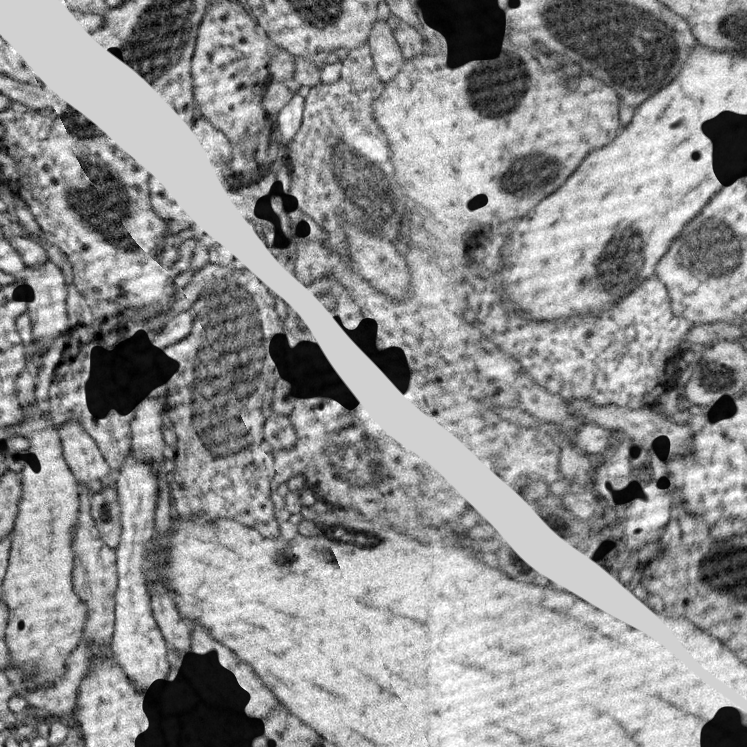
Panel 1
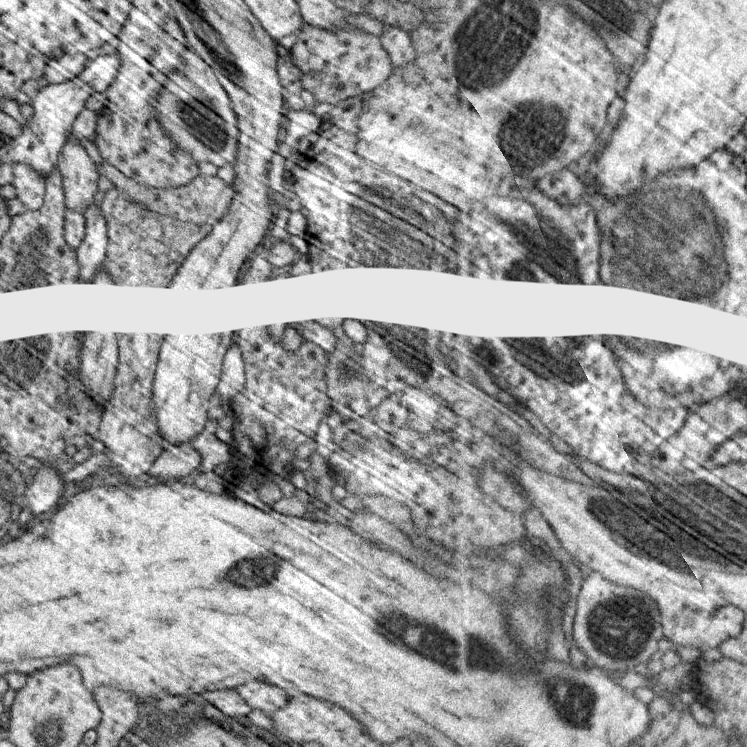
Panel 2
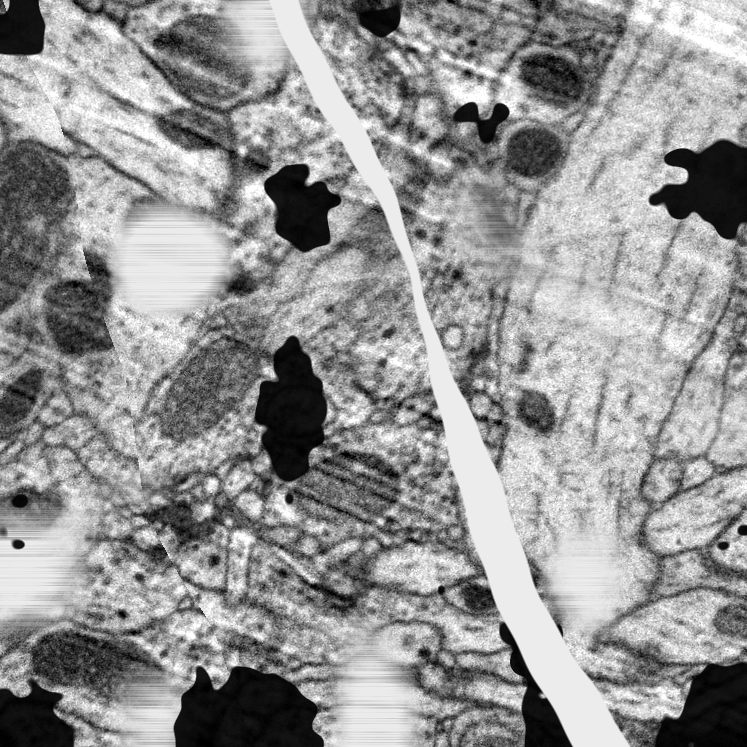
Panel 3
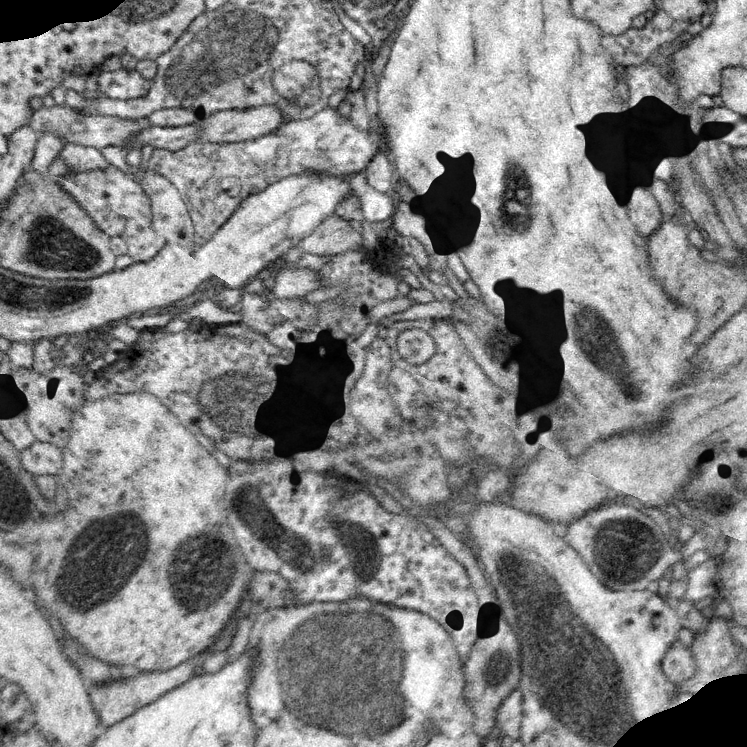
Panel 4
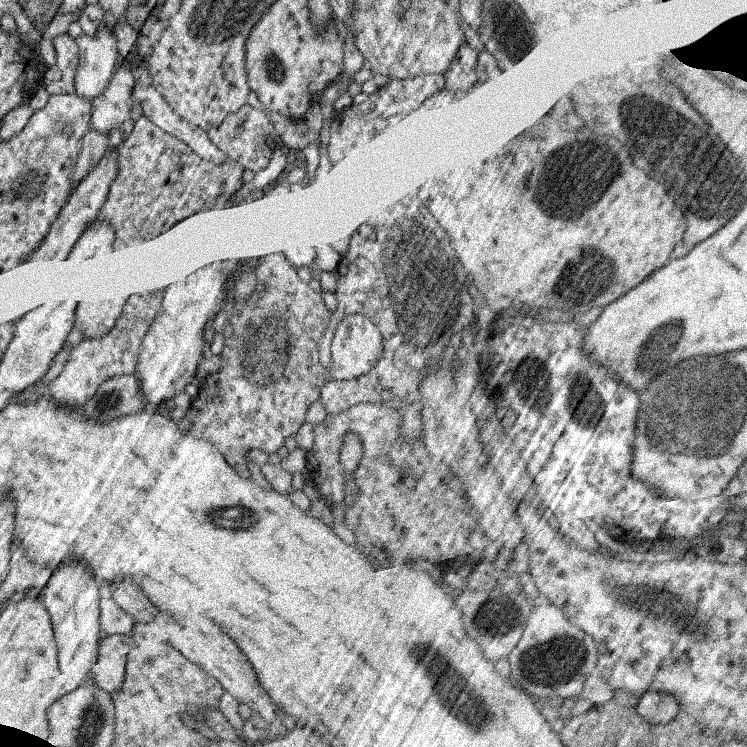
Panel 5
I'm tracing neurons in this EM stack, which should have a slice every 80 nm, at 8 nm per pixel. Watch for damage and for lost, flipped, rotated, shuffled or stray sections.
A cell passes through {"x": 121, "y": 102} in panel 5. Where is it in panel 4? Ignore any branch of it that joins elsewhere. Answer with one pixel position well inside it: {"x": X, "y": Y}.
{"x": 94, "y": 130}

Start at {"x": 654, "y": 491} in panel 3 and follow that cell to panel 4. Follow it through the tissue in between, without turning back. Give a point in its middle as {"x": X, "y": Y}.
{"x": 645, "y": 211}

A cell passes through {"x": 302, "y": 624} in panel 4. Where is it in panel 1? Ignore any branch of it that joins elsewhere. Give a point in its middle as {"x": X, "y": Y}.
{"x": 713, "y": 272}

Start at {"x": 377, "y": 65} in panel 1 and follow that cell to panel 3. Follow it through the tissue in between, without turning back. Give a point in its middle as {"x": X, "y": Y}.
{"x": 76, "y": 432}

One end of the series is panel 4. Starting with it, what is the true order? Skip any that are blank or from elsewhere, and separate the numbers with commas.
4, 2, 5, 3, 1

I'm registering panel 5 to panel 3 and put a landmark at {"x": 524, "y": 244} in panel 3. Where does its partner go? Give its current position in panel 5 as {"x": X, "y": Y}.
{"x": 422, "y": 578}

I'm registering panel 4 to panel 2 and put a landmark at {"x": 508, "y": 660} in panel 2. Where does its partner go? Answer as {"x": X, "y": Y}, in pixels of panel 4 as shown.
{"x": 654, "y": 447}

